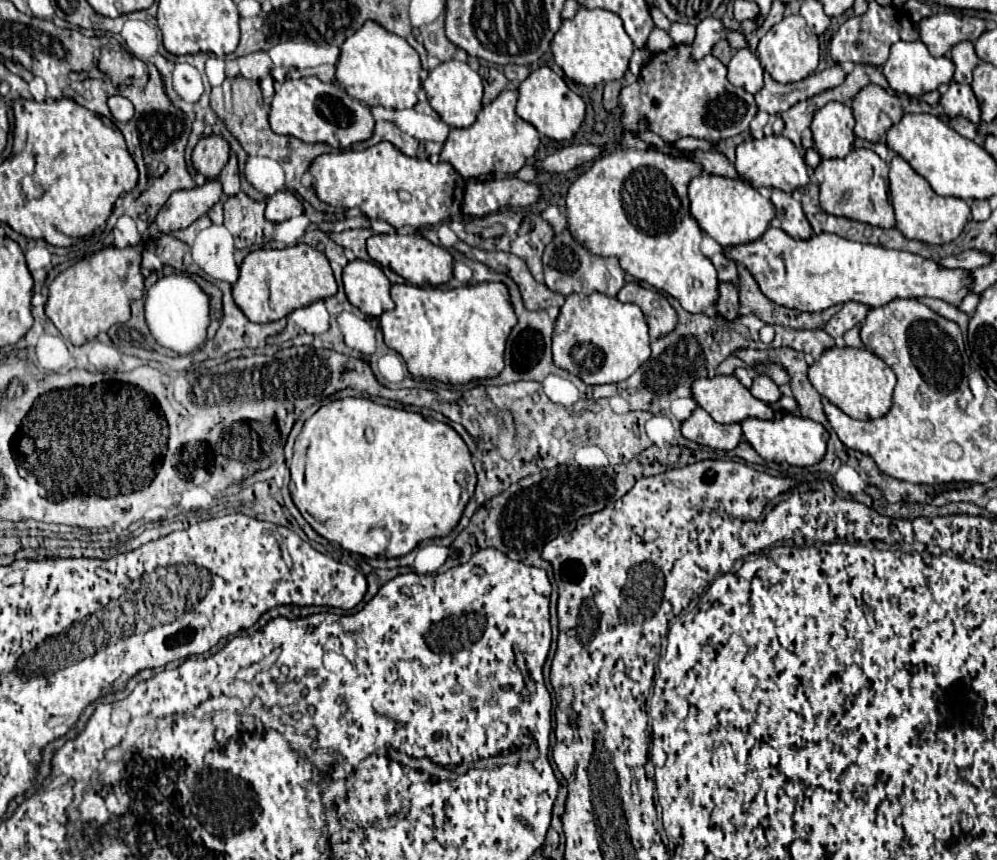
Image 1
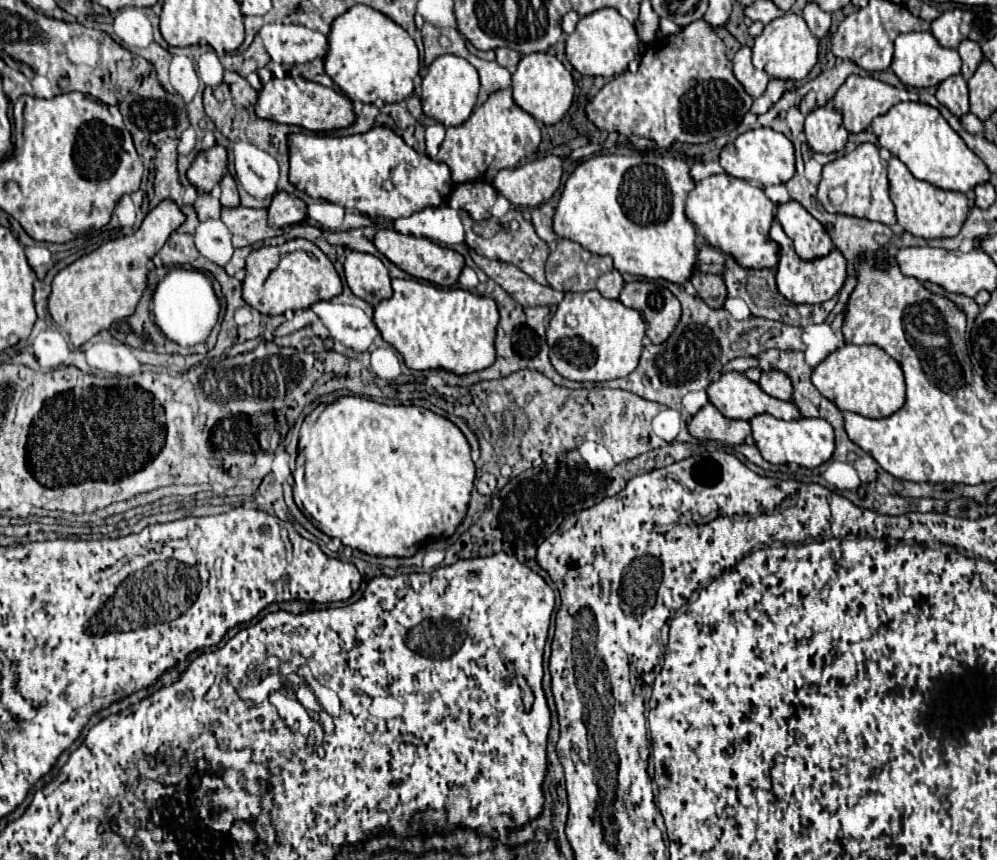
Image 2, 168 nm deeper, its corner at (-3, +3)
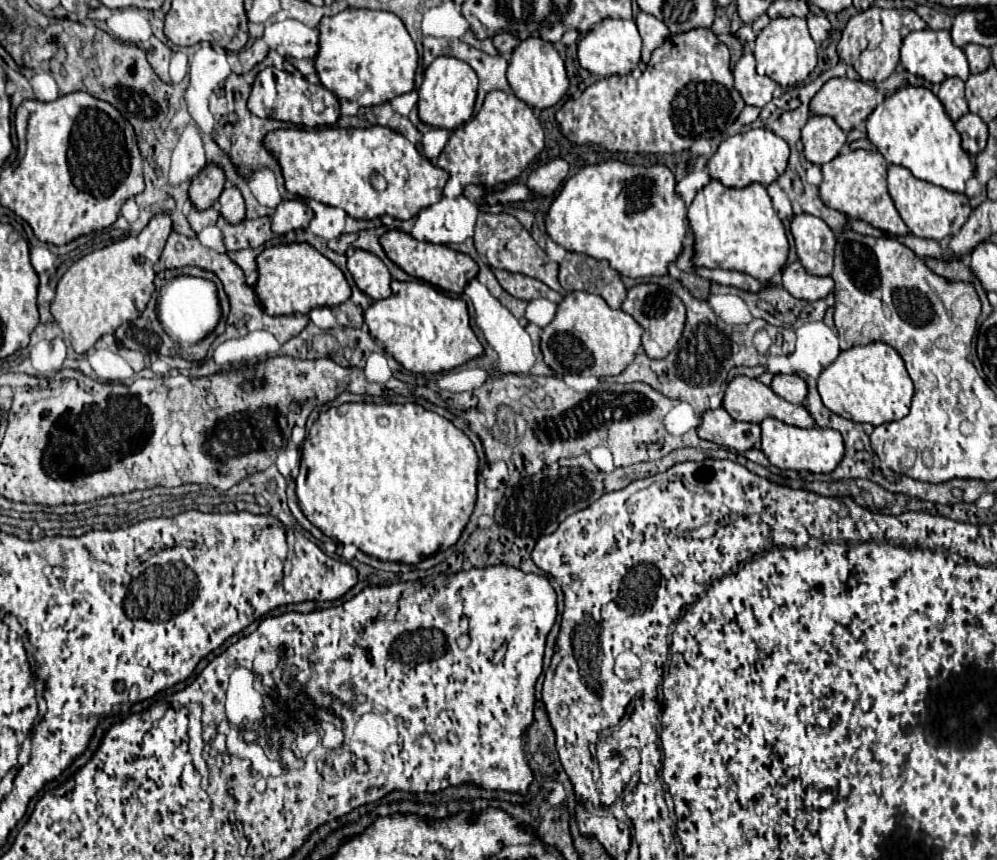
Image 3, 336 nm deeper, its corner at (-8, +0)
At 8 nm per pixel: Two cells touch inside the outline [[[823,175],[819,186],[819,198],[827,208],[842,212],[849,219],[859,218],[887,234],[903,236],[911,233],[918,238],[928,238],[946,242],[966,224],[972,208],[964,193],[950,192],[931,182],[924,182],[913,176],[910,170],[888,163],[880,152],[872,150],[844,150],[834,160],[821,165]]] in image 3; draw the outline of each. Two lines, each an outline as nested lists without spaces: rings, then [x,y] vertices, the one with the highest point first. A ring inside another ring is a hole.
[[[844,150],[834,160],[821,165],[823,175],[819,186],[819,198],[827,208],[842,212],[849,219],[859,218],[887,234],[909,234],[888,192],[888,161],[880,152],[872,150]]]
[[[889,163],[887,171],[888,192],[898,214],[908,227],[909,233],[918,238],[928,238],[946,242],[966,224],[972,208],[964,193],[950,192],[931,182],[924,182],[913,176],[910,170]]]

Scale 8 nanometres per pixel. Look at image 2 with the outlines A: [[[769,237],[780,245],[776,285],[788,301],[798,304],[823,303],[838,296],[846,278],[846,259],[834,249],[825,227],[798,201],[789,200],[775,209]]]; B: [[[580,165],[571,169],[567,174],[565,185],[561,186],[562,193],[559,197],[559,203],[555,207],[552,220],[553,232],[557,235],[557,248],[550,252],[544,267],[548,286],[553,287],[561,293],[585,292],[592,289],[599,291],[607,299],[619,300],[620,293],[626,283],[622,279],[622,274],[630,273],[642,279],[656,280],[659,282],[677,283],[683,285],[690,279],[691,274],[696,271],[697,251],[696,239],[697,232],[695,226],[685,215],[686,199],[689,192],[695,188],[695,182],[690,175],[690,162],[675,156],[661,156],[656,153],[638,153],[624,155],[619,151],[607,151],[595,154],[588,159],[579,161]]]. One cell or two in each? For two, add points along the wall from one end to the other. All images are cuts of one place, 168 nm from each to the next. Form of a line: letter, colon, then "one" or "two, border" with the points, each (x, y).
A: two, border (775, 219), (791, 239), (794, 250), (805, 260), (824, 256), (833, 247)
B: two, border (558, 238), (574, 240), (594, 254), (610, 256), (612, 264), (621, 274)

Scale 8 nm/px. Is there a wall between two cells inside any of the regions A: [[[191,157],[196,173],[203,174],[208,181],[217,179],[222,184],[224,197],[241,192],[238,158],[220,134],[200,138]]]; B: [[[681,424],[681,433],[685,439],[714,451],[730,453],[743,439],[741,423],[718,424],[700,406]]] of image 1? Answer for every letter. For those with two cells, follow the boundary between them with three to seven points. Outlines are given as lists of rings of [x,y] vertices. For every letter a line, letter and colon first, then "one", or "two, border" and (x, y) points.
A: two, border (231, 153), (219, 172), (217, 179)
B: one

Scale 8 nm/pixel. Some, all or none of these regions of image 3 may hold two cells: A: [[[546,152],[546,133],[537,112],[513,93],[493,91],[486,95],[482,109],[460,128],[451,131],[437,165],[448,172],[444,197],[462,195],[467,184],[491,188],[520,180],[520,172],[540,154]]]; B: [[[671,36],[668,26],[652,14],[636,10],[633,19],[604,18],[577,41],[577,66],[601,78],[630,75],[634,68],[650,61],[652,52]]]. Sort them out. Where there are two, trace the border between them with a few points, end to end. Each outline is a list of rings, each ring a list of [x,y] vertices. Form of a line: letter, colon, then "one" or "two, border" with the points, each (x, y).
A: one
B: two, border (634, 18), (635, 26), (642, 42), (640, 48), (641, 63)

